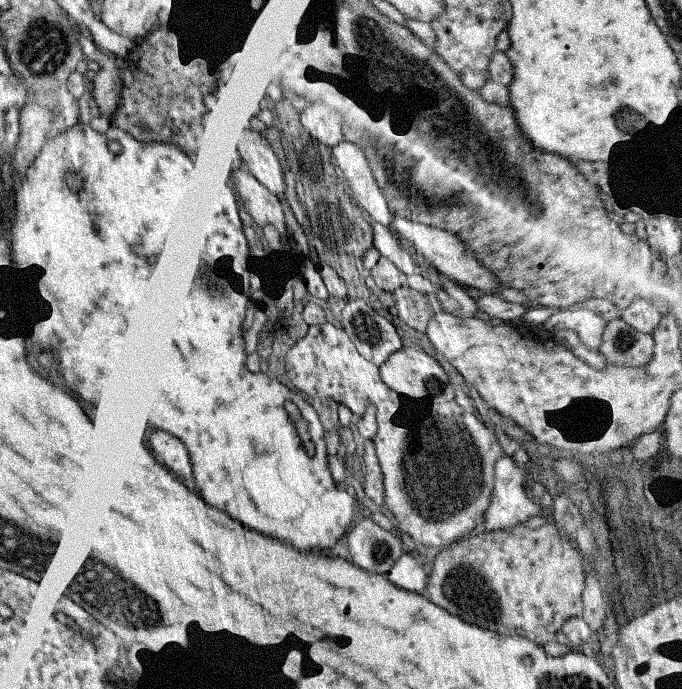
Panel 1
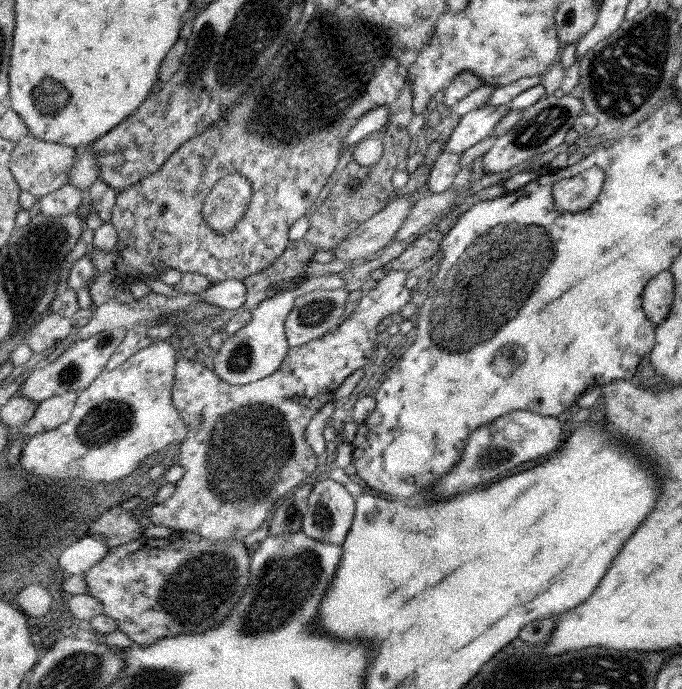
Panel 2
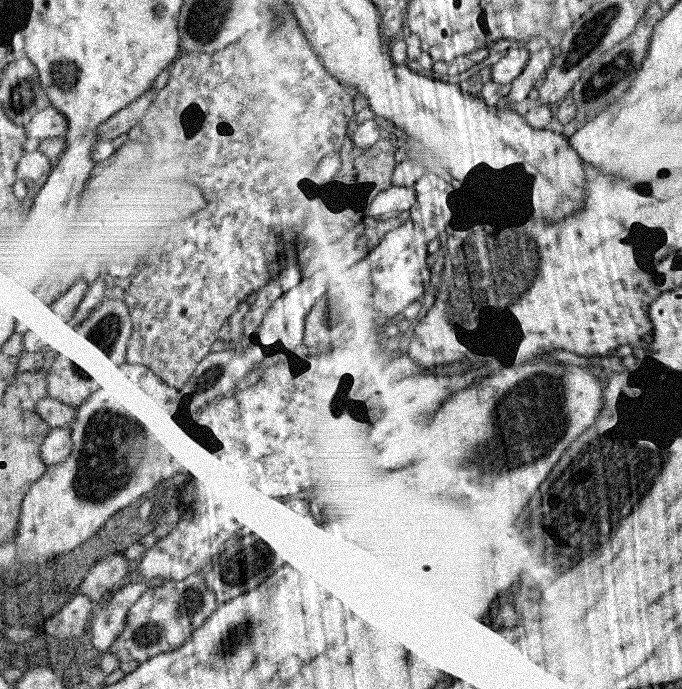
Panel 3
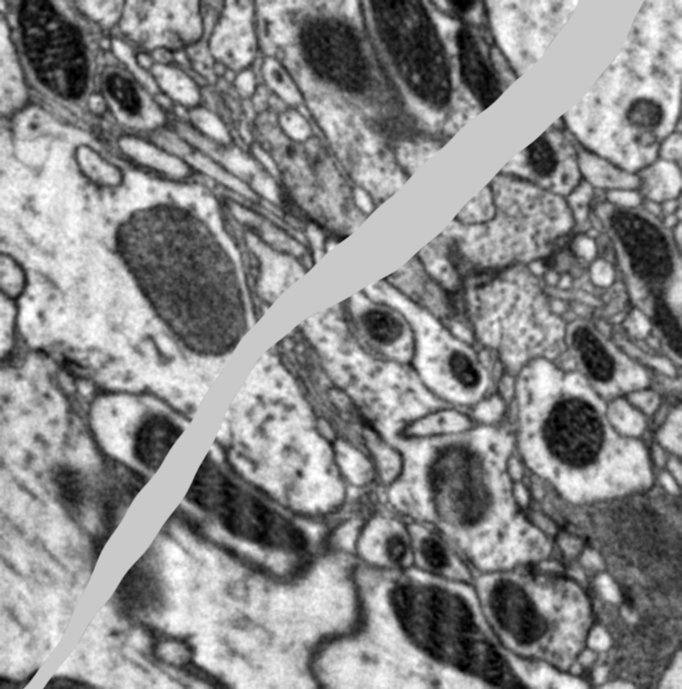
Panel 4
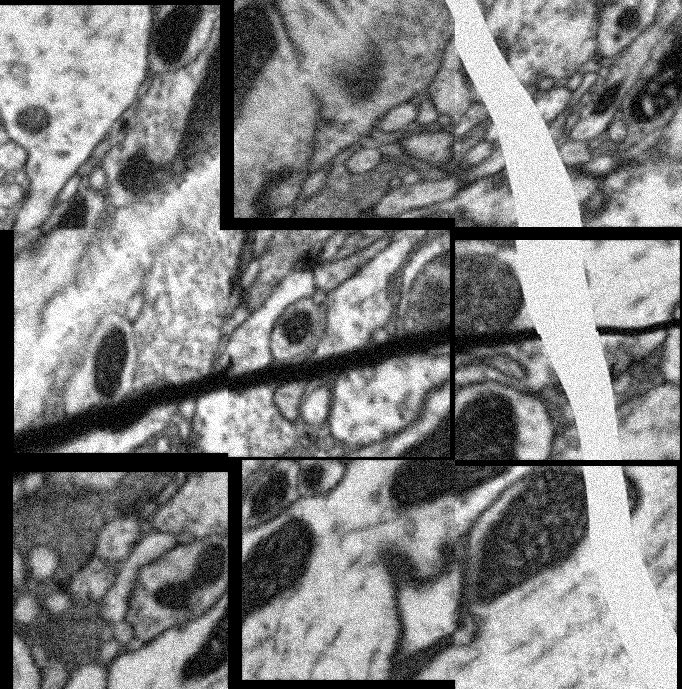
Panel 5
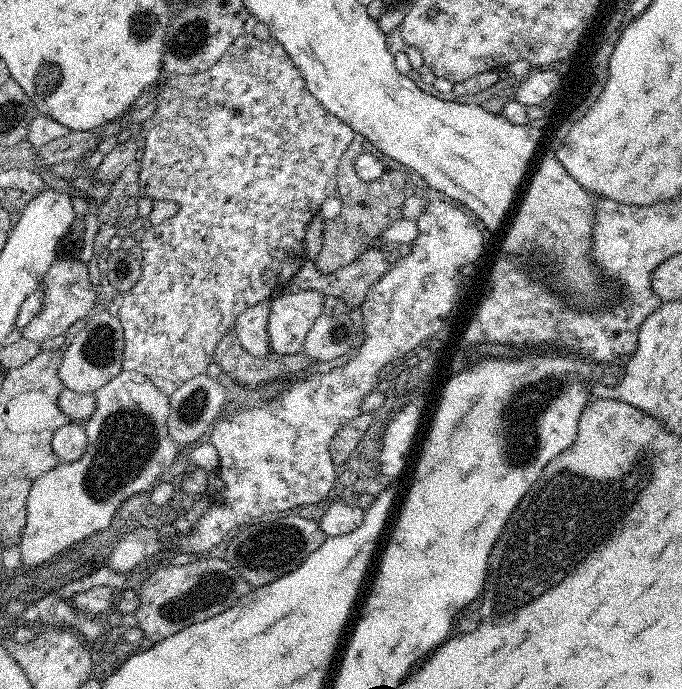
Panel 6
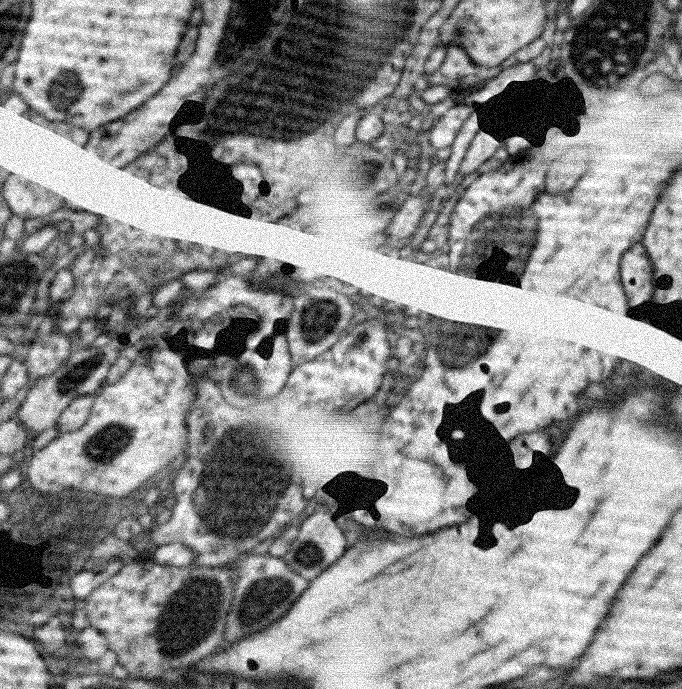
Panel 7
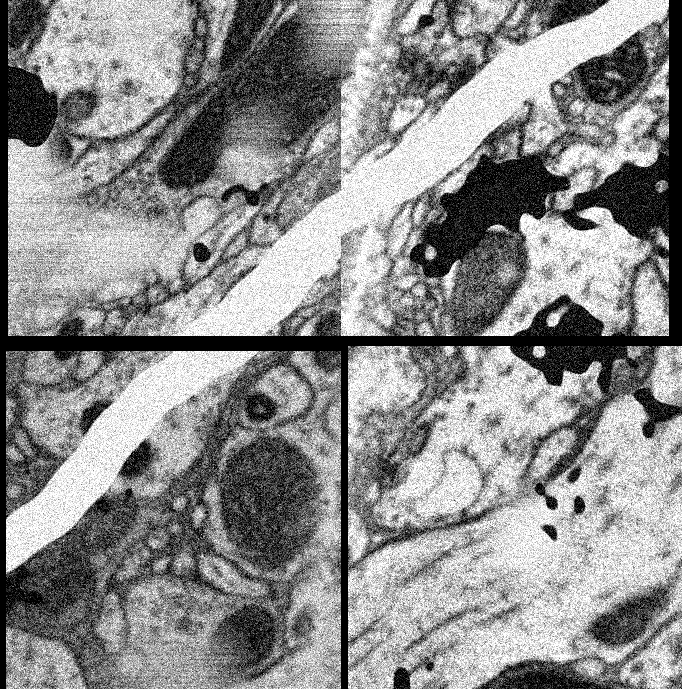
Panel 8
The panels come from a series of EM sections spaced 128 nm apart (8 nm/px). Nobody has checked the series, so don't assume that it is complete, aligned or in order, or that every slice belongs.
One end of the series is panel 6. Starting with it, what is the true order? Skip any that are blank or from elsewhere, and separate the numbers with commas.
6, 3, 5, 4, 2, 7, 8, 1

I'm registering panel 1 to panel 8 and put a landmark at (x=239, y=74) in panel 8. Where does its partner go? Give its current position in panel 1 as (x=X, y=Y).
(x=466, y=97)

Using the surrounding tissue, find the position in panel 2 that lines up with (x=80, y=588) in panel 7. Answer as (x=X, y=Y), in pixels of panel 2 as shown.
(x=74, y=556)

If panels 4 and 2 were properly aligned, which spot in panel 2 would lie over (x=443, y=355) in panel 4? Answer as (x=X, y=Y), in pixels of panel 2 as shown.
(x=256, y=340)

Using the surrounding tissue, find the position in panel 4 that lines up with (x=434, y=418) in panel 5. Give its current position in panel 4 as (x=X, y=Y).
(x=234, y=462)

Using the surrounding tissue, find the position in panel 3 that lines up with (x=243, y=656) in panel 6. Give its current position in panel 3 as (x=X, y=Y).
(x=213, y=678)

